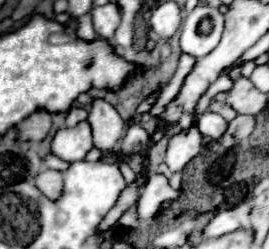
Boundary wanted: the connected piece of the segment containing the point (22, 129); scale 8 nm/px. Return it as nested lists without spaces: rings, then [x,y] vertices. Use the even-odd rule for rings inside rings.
[[[39,110],[35,114],[31,114],[27,120],[23,120],[21,124],[17,124],[17,142],[31,142],[31,144],[37,144],[41,142],[49,130],[51,130],[51,114]]]

